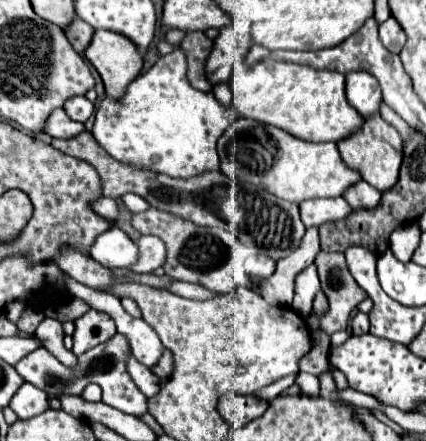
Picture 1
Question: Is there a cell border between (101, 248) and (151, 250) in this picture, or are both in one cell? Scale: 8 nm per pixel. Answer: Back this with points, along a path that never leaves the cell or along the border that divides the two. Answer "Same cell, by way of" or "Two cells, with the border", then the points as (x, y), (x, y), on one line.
Two cells, with the border (129, 269), (131, 267), (134, 267), (139, 262), (139, 259), (141, 259), (141, 252), (139, 251), (137, 241)

